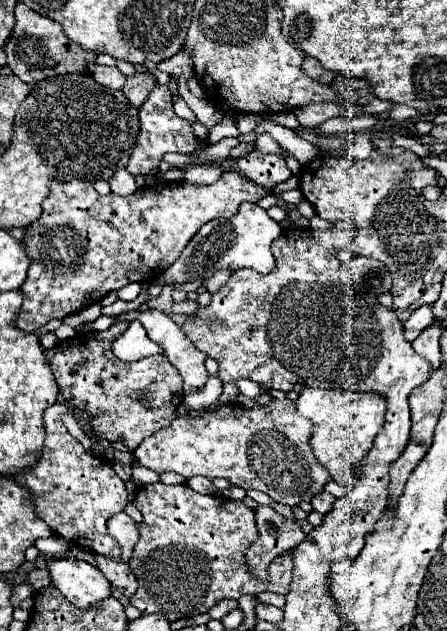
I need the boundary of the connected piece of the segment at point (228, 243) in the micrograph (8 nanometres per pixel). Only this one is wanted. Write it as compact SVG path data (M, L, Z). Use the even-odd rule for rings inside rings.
M242 203L238 213L230 219L212 219L208 221L186 245L182 255L164 271L164 275L158 279L160 285L170 283L186 283L194 279L206 279L214 275L218 269L228 267L232 271L250 267L258 273L270 273L274 269L274 257L270 251L270 245L274 239L278 239L282 233L280 225L266 213L266 209L258 207L256 203Z

